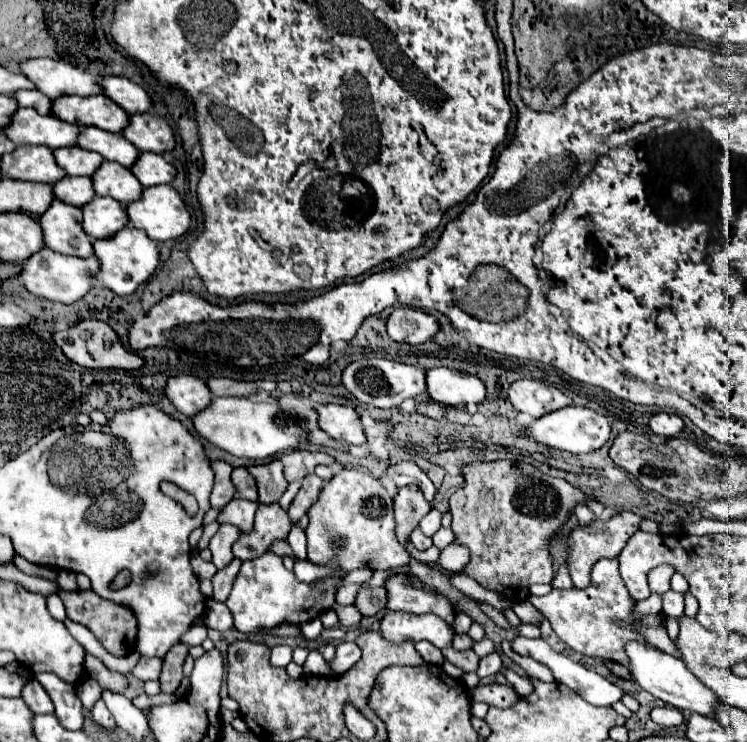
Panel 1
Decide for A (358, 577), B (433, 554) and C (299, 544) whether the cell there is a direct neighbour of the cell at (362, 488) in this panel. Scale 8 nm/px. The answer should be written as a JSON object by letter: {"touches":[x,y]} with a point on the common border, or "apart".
{"A":{"touches":[359,568]},"B":{"touches":[407,552]},"C":{"touches":[306,545]}}

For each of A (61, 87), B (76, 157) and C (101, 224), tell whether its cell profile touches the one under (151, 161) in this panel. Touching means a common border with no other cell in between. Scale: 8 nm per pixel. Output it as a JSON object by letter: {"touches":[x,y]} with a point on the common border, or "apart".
{"A":"apart","B":"apart","C":"apart"}

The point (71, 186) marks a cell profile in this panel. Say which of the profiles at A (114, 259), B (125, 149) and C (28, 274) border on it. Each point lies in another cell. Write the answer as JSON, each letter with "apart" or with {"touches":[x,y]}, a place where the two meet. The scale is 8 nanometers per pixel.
{"A":"apart","B":"apart","C":"apart"}

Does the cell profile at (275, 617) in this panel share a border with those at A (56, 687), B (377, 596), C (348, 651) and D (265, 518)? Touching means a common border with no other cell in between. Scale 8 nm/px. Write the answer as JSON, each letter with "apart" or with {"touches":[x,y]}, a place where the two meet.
{"A":"apart","B":{"touches":[358,610]},"C":"apart","D":{"touches":[255,557]}}

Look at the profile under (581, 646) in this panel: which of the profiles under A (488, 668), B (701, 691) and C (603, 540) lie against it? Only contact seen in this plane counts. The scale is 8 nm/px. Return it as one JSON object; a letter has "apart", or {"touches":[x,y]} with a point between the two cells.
{"A":"apart","B":{"touches":[628,642]},"C":{"touches":[591,570]}}

